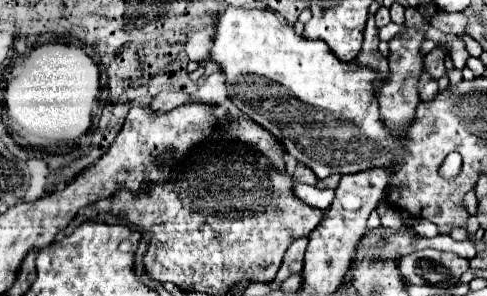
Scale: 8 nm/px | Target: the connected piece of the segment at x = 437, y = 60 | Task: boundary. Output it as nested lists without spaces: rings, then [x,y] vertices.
[[[435,48],[431,54],[425,56],[425,66],[423,70],[433,78],[439,80],[445,74],[445,66],[443,66],[443,52],[439,48]]]

